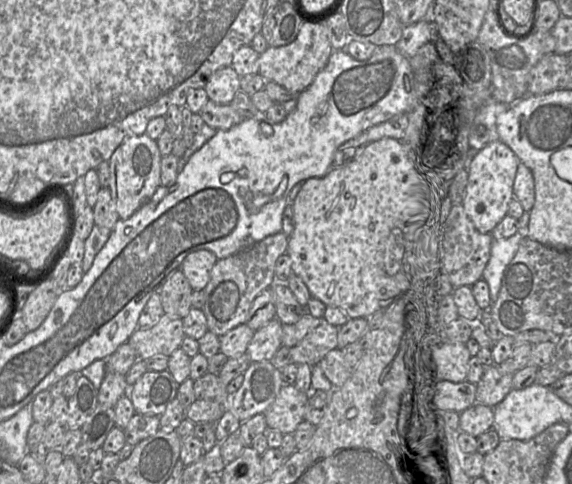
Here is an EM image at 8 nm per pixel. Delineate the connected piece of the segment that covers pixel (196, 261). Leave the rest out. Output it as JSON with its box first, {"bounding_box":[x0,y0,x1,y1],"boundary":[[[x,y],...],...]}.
{"bounding_box":[179,250,217,290],"boundary":[[[198,250],[184,258],[179,270],[184,273],[193,290],[202,290],[209,282],[211,270],[217,260],[211,251]]]}

